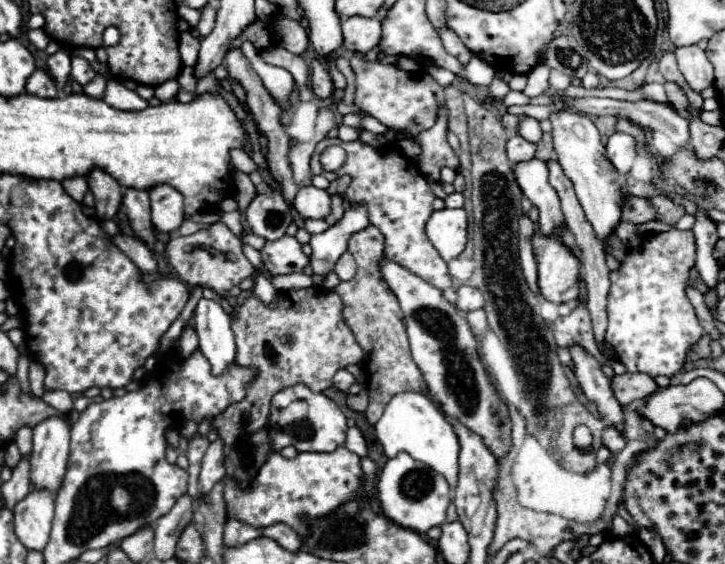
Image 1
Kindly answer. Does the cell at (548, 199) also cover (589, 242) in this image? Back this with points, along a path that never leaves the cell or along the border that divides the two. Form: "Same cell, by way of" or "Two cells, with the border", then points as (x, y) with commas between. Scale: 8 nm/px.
Two cells, with the border (546, 162), (549, 168), (549, 183), (559, 194), (565, 221), (573, 232), (577, 245), (581, 248), (580, 258)

